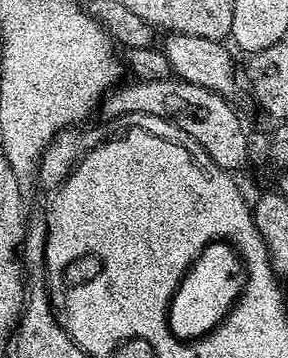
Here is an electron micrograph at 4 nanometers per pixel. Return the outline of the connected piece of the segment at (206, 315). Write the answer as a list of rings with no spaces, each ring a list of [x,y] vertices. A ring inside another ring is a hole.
[[[225,244],[212,246],[194,263],[179,284],[178,296],[169,316],[174,335],[189,341],[199,340],[205,334],[211,333],[228,316],[229,310],[243,293],[245,282],[244,270],[236,264],[232,250]]]

